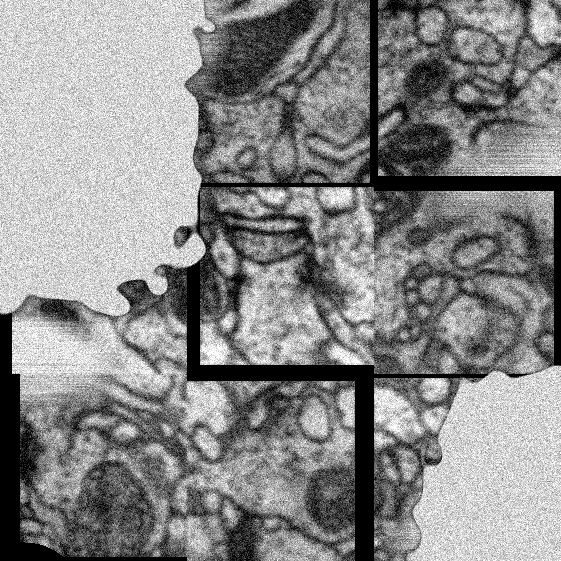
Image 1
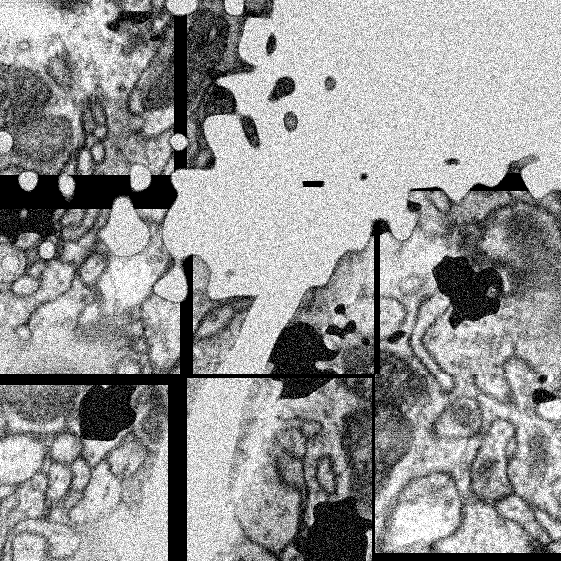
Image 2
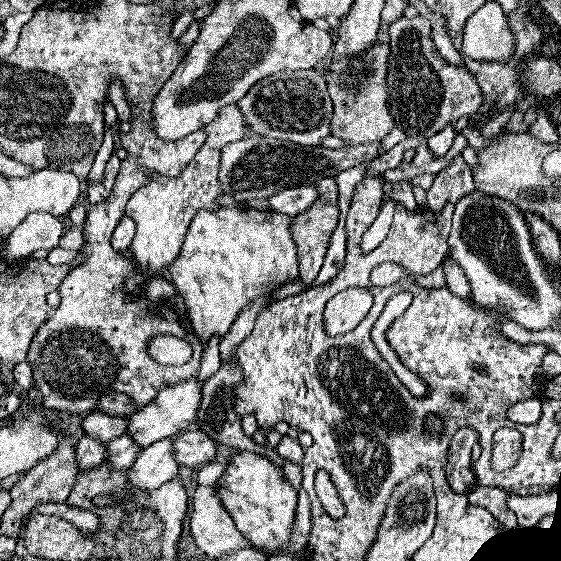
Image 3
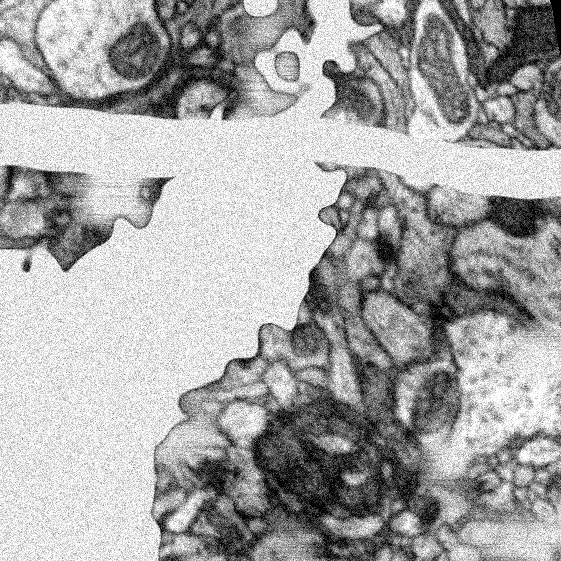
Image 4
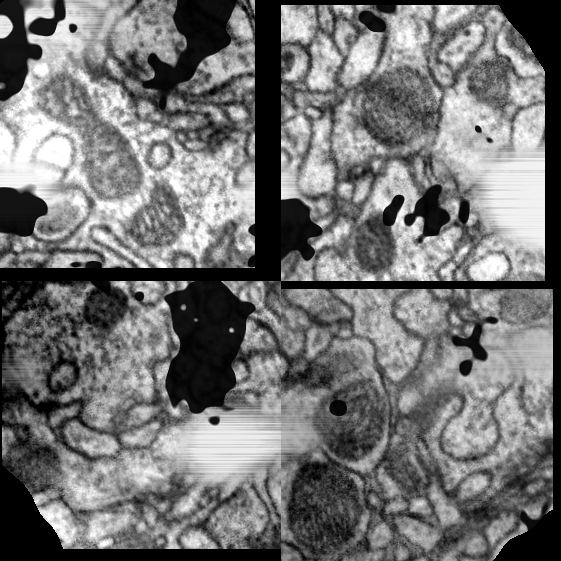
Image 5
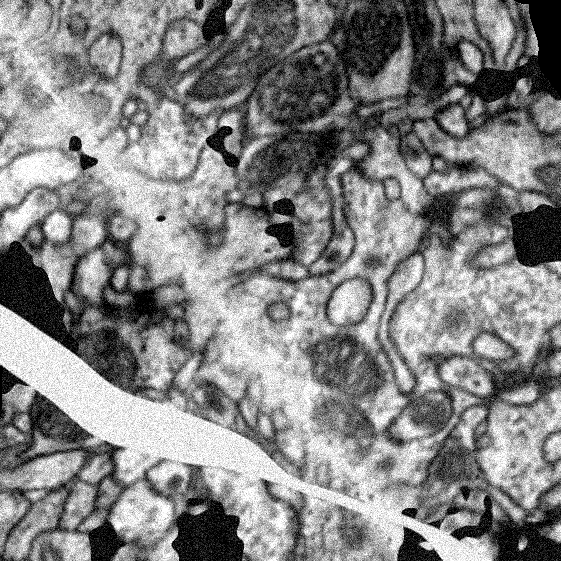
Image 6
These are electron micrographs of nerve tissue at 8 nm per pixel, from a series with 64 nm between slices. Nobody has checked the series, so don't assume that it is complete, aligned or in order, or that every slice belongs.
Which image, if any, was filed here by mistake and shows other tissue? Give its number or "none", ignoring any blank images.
4

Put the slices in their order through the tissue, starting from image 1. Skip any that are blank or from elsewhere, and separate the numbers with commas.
1, 3, 2, 6, 5

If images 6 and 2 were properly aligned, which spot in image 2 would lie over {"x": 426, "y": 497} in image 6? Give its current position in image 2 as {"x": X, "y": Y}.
{"x": 468, "y": 500}

